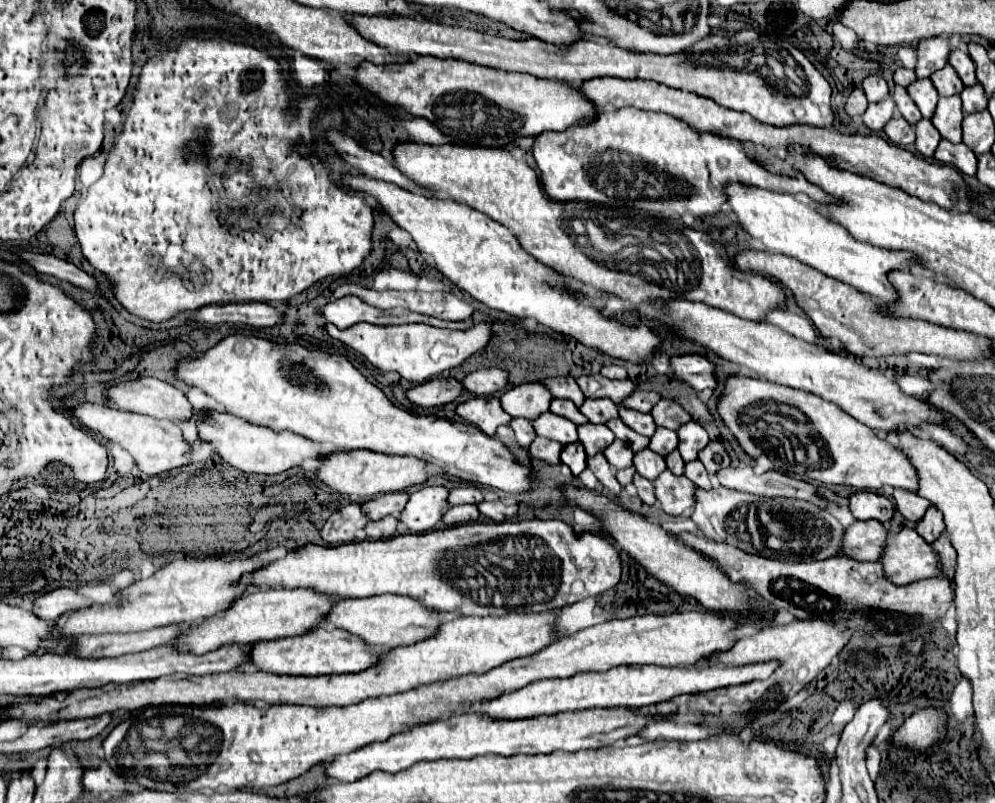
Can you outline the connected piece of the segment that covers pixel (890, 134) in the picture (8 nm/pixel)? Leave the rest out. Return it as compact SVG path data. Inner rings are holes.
M900 115L892 117L892 119L886 123L884 133L886 133L886 137L888 137L894 145L898 145L898 147L906 147L906 145L914 143L914 127L912 127L908 121L904 121Z

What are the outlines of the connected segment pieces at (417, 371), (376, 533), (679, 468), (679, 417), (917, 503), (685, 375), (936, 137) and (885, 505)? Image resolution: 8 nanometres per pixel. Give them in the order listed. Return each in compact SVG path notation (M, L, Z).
M328 323L326 331L332 339L338 339L364 355L376 369L380 371L396 371L400 377L412 383L424 383L452 367L462 365L470 355L480 351L490 341L490 327L486 323L478 323L466 331L452 331L452 329L438 329L422 323L412 325L370 325L358 323L350 329L336 329L336 325Z
M384 517L380 521L372 521L366 525L366 535L368 539L388 539L388 537L394 537L398 533L398 521L396 517Z
M678 451L668 453L664 459L666 459L666 467L668 467L674 475L682 475L682 473L684 473L684 461L682 461L682 457L680 457Z
M660 399L650 411L650 415L654 417L658 427L666 427L672 431L676 431L682 423L690 421L690 415L676 401L670 401L670 399Z
M894 489L892 497L894 497L894 503L896 503L898 511L904 515L904 519L914 521L914 523L918 523L918 519L924 517L924 513L926 513L926 509L930 505L920 495L910 493L910 491L902 491L902 489Z
M678 355L670 359L670 371L692 389L716 389L716 365L702 355Z
M922 119L916 123L916 149L918 149L918 153L922 153L924 157L932 157L940 139L942 137L936 131L936 127L932 125L932 121Z
M858 491L850 495L850 511L856 519L868 521L876 519L884 525L888 525L894 517L894 505L888 497L878 495L874 491Z

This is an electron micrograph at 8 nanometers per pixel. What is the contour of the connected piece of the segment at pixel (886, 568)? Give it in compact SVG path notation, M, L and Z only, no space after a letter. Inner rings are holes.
M904 527L898 535L886 541L880 557L884 577L894 585L938 577L940 565L936 551L914 529Z

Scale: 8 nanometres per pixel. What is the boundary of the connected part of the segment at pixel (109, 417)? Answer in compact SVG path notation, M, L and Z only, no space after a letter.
M96 403L80 405L74 411L74 415L80 421L80 425L84 425L88 431L108 437L110 441L124 447L134 457L140 471L148 477L156 477L156 475L162 475L162 473L168 473L172 469L180 469L180 467L192 463L190 461L192 447L182 437L180 427L172 421L166 421L166 419L160 421L160 419L152 419L152 417L138 415L138 413L126 413L126 411L118 411L108 405L96 405Z

